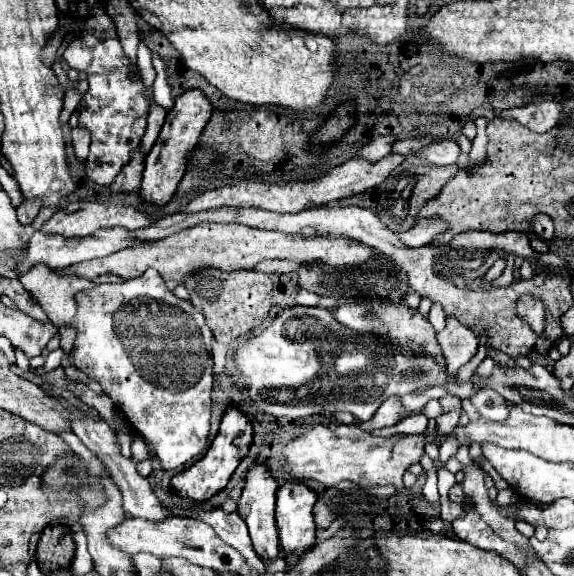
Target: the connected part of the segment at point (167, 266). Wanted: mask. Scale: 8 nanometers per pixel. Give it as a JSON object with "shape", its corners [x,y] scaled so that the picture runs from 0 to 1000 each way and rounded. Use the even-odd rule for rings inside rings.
{"shape":[[[348,387],[321,398],[317,405],[286,411],[279,418],[258,418],[251,425],[202,436],[181,450],[160,450],[136,457],[122,467],[98,467],[101,477],[136,477],[153,488],[164,488],[174,477],[206,477],[213,484],[244,481],[258,464],[268,464],[286,484],[293,502],[321,491],[317,484],[348,464],[380,464],[380,467],[443,467],[453,453],[463,450],[502,450],[516,457],[568,457],[575,464],[627,464],[648,450],[652,432],[603,408],[551,408],[551,405],[495,405],[429,394],[418,387]]]}

